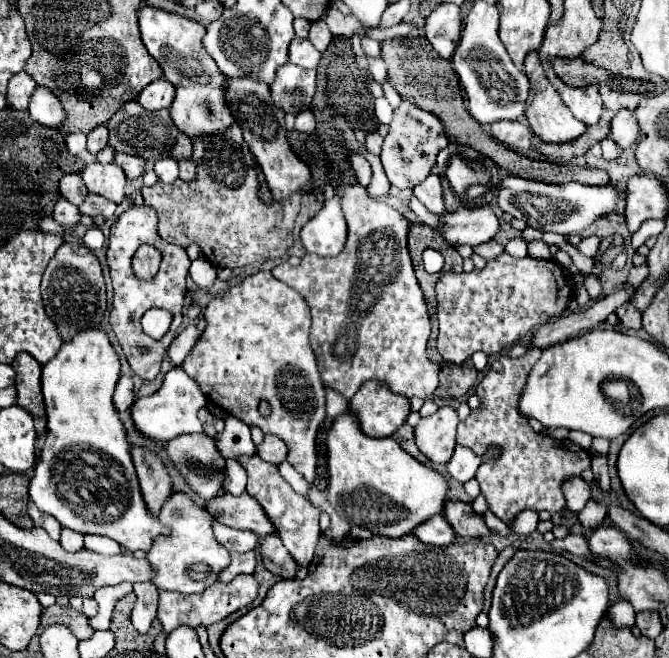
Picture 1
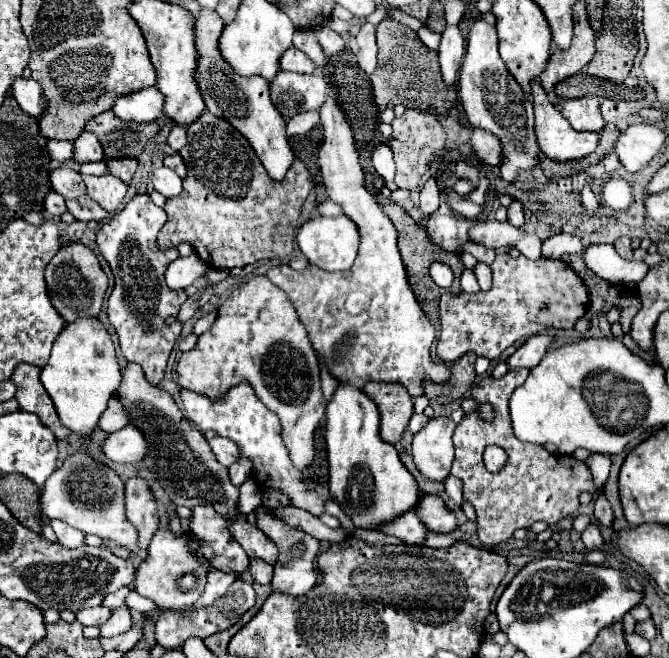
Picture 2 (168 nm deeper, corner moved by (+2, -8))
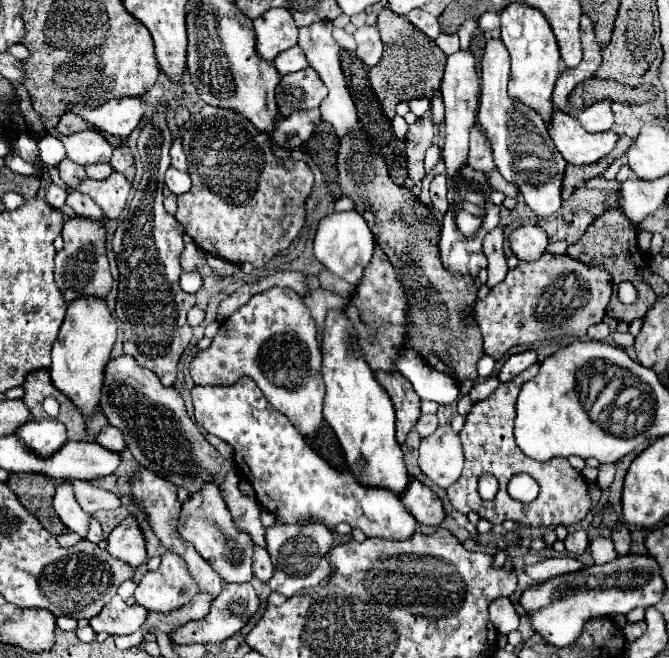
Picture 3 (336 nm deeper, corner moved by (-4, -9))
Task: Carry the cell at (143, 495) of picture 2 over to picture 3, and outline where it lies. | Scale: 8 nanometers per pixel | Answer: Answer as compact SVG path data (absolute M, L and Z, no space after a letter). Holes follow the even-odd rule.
M134 516L124 518L124 522L110 532L106 550L114 558L120 558L134 568L144 564L144 560L146 560L146 540L144 540L144 532L138 526L138 520Z

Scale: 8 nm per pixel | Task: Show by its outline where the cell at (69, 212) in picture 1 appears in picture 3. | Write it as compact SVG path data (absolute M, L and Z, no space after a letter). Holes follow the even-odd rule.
M52 184L50 188L46 188L46 202L48 202L52 208L56 208L56 210L60 210L60 208L66 204L66 196L68 196L66 188L60 188L60 186L56 186L56 184Z

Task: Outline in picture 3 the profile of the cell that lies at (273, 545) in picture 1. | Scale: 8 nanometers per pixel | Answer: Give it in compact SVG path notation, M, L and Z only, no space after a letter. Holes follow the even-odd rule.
M120 356L110 360L110 364L106 366L100 406L108 422L124 432L126 448L144 468L150 468L156 476L164 476L174 486L186 490L190 496L202 492L208 482L216 482L222 498L226 500L226 506L230 508L236 528L240 532L246 532L256 546L266 548L264 526L260 522L262 510L258 500L242 494L242 490L238 488L240 472L236 464L232 460L224 460L218 450L208 444L204 434L188 416L184 400L176 388L162 386L154 372L138 366L138 362L130 356Z

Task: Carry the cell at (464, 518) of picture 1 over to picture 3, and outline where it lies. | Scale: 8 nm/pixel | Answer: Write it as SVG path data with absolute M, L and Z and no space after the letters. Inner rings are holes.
M412 480L400 498L402 504L408 508L408 512L412 512L412 516L420 524L440 526L446 520L446 510L440 498L434 494L432 488L420 484L418 480Z

